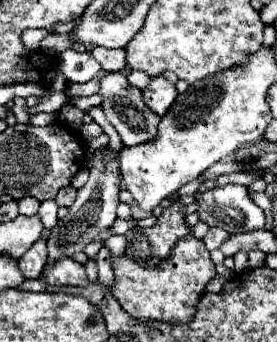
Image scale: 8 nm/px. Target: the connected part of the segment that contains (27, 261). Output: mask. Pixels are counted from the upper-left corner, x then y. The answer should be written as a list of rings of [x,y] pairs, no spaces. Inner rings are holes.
[[[40,238],[34,242],[34,246],[18,260],[18,266],[26,278],[40,278],[44,266],[48,260],[48,250],[46,250],[46,240]]]

